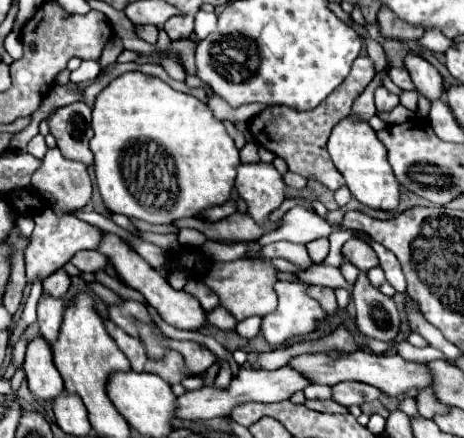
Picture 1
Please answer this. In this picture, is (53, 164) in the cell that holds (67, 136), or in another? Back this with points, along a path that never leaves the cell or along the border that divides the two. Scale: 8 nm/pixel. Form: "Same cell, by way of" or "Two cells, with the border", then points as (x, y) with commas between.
Two cells, with the border (57, 148), (60, 149), (62, 155), (64, 155), (66, 159), (70, 159), (70, 161), (79, 161), (80, 163), (86, 165), (88, 169), (90, 169)

